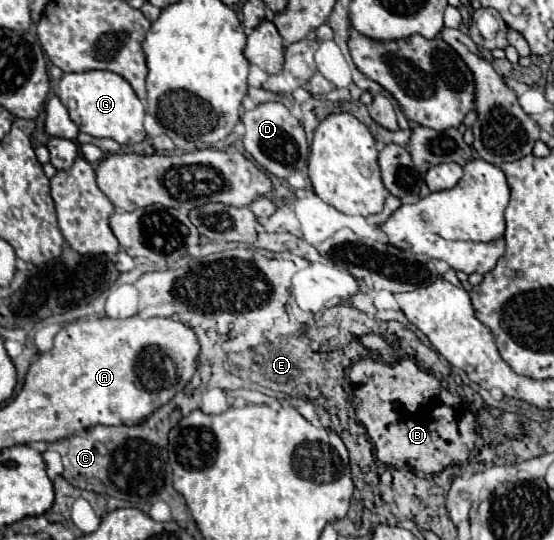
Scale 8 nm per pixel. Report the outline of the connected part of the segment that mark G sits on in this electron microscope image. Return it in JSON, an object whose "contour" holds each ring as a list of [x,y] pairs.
{"contour":[[[86,71],[64,73],[58,85],[58,97],[68,109],[70,119],[80,131],[92,137],[110,137],[120,145],[134,145],[146,139],[144,131],[144,107],[130,83],[110,71]]]}

